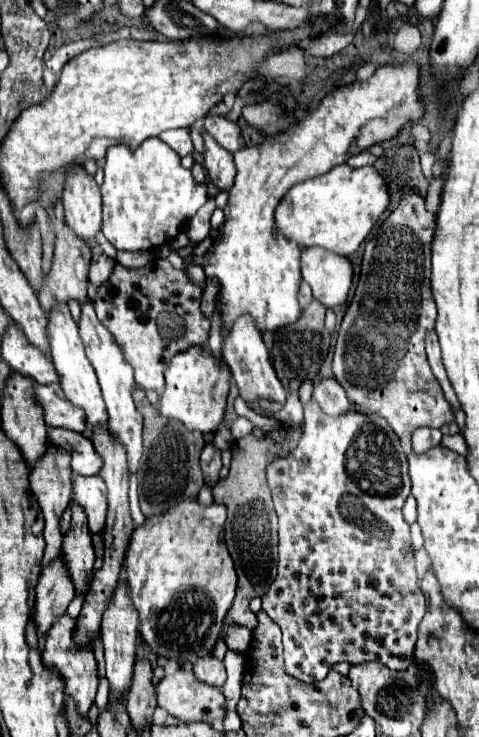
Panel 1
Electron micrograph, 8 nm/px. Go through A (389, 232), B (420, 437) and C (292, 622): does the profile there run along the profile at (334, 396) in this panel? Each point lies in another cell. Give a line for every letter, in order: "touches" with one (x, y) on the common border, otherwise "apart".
A: touches (343, 390)
B: apart
C: touches (325, 412)

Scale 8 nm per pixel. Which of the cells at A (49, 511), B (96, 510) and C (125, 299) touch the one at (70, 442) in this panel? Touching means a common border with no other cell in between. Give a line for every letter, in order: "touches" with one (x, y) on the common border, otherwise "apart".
A: touches (64, 449)
B: touches (86, 475)
C: apart

